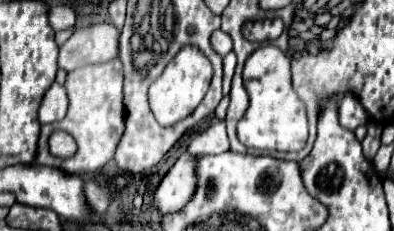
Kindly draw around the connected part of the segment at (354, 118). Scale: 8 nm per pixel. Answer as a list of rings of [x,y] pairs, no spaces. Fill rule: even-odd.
[[[346,93],[346,97],[338,103],[338,121],[344,129],[350,129],[350,131],[354,131],[356,127],[368,121],[364,107],[360,105],[360,101],[356,101],[356,97],[352,97],[352,93]]]

